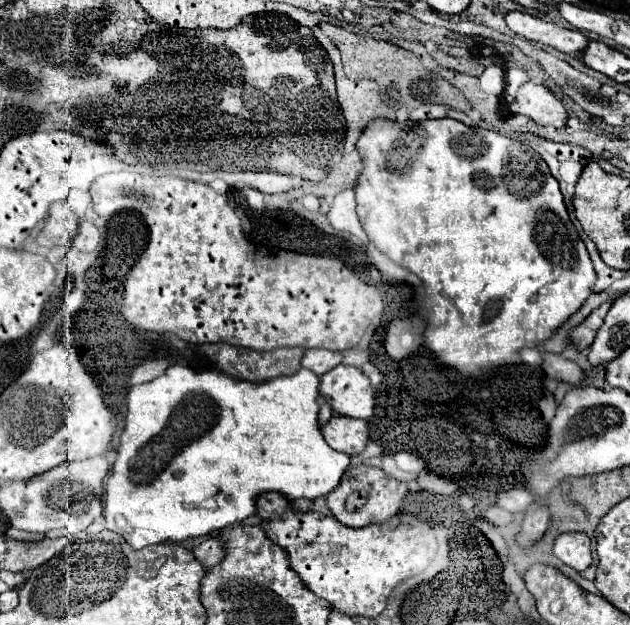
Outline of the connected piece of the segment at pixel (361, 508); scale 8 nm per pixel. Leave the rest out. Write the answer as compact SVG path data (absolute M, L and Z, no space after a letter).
M361 464L355 468L347 468L339 486L327 494L327 506L341 524L351 528L363 528L369 524L385 522L395 516L399 512L405 492L407 486L401 480L385 474L381 468L369 468Z

